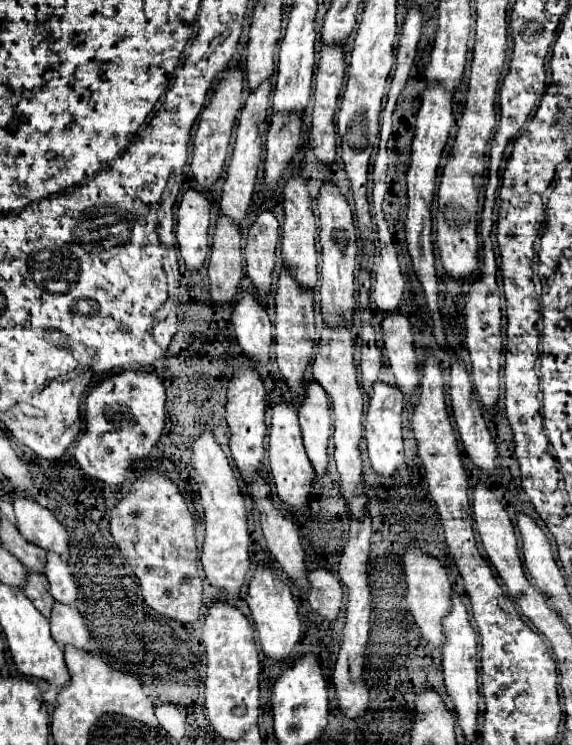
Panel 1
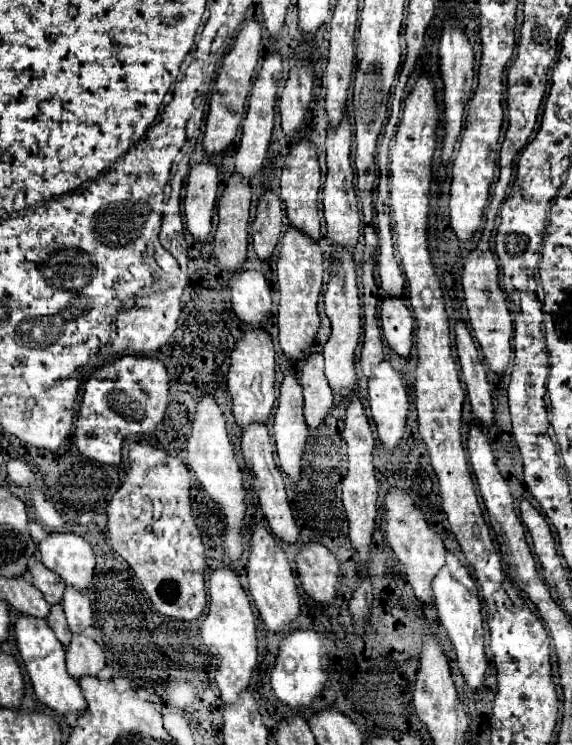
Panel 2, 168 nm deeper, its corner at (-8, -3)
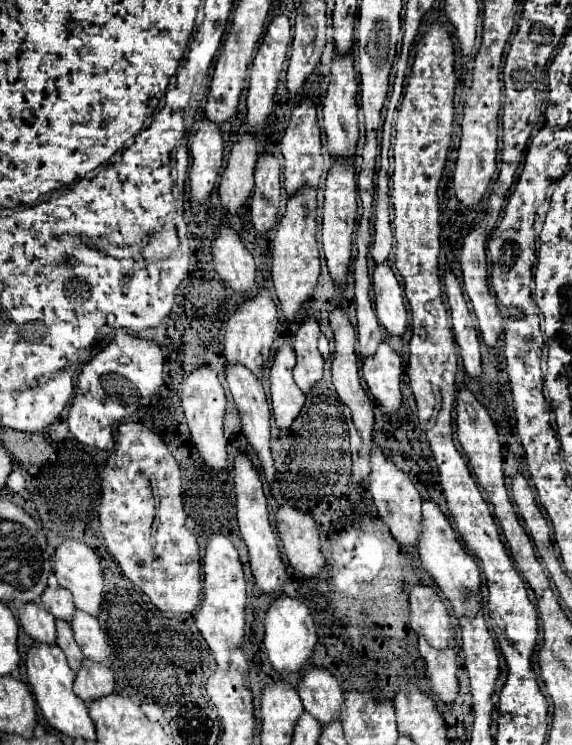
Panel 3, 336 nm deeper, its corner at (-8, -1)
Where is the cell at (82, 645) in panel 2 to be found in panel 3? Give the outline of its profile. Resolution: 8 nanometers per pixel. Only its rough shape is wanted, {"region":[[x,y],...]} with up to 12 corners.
{"region":[[83,658],[73,690],[85,702],[115,692],[111,668]]}

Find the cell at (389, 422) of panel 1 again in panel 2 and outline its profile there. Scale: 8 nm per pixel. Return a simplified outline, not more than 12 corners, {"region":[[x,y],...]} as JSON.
{"region":[[387,360],[371,368],[369,406],[379,440],[395,450],[409,398]]}

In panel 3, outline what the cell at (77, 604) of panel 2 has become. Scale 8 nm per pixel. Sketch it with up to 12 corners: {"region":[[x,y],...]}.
{"region":[[75,610],[75,642],[87,658],[109,658],[107,636],[95,616]]}

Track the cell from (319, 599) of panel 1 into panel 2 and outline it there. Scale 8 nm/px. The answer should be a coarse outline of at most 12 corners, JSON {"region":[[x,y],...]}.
{"region":[[311,542],[297,552],[303,590],[317,602],[337,598],[339,560]]}

